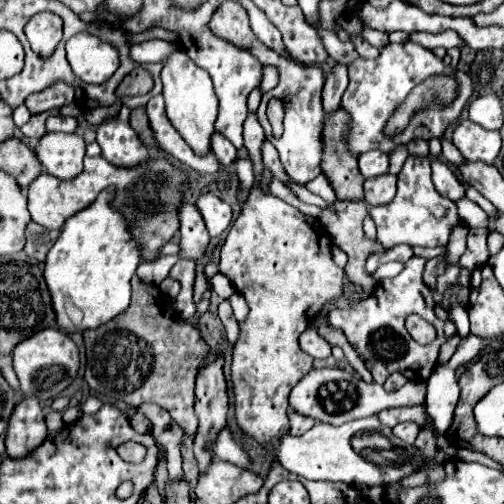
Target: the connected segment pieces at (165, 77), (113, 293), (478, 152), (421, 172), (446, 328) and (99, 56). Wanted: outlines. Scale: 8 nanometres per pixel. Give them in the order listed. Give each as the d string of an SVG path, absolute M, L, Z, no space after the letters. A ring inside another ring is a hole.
M176 51L164 61L162 69L162 83L164 83L164 99L166 99L166 115L182 139L192 147L196 155L212 153L212 135L214 135L214 121L218 113L218 101L214 93L212 79L200 67L196 67L186 51Z
M106 189L104 193L98 195L98 199L86 211L80 211L74 217L70 217L58 241L54 243L54 247L46 257L44 279L52 295L52 307L56 309L56 327L68 335L96 329L102 323L114 319L118 313L122 313L130 305L130 297L132 297L130 279L140 263L140 253L136 243L132 241L132 235L126 229L124 217L110 207L110 199L112 199L112 189Z
M462 119L452 135L452 143L468 161L492 163L500 151L500 133L486 131L484 127Z
M408 157L397 176L397 193L388 205L372 207L370 215L378 229L378 241L392 249L400 243L418 247L442 247L448 243L452 229L460 223L456 203L442 197L430 179L430 157Z
M412 257L406 263L406 269L394 277L394 279L382 279L376 285L376 293L372 293L366 301L362 301L360 305L348 307L348 309L334 309L328 315L328 321L342 329L346 339L350 341L350 345L358 351L358 355L364 359L368 371L372 373L376 383L384 383L386 377L394 371L400 371L402 375L406 375L410 381L426 381L436 363L438 363L438 355L440 355L440 347L456 333L456 325L448 319L448 321L440 321L434 315L434 299L432 299L432 291L430 287L424 285L422 281L422 269L424 269L426 259L422 257ZM416 313L422 319L426 319L428 323L436 325L438 337L434 343L430 345L418 345L406 331L404 327L404 319Z
M78 33L66 41L66 57L78 79L102 83L120 67L116 47L92 33Z

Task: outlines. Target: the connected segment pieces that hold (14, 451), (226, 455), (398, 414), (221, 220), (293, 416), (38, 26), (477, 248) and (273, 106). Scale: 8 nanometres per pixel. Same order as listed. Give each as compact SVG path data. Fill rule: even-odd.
M24 397L16 403L6 429L6 453L14 459L26 457L46 437L44 411L34 397Z
M224 427L218 435L218 441L214 445L214 453L216 453L216 459L222 459L222 461L228 461L232 465L238 465L238 467L248 467L250 463L250 457L244 453L244 449L232 439L232 433L228 427Z
M418 405L418 407L392 407L392 409L384 409L380 411L376 417L380 419L382 425L388 425L388 427L394 427L402 421L422 421L424 419L424 413L426 413L426 407Z
M212 193L200 195L198 201L196 201L196 207L200 209L200 213L204 217L204 223L208 227L210 237L218 237L232 221L230 205L224 203L220 197L212 195Z
M288 409L288 419L290 419L290 433L292 435L302 435L314 425L314 421L310 417L300 417L300 413L296 413L294 409Z
M38 13L26 25L30 47L40 57L48 57L62 39L62 19L52 13Z
M470 229L470 233L468 233L468 247L466 247L466 253L462 255L460 263L464 267L468 267L470 271L488 261L488 249L486 249L488 233L490 233L490 229Z
M272 99L268 101L268 121L272 125L272 134L274 137L279 138L283 132L283 119L284 119L284 105L282 99Z

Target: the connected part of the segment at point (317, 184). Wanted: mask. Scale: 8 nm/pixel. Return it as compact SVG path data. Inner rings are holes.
M320 173L320 177L308 181L308 183L302 185L302 187L306 187L308 191L312 191L314 195L320 195L320 197L326 199L328 203L334 203L334 201L336 201L336 193L332 191L332 185L330 185L328 177L324 177L324 173Z

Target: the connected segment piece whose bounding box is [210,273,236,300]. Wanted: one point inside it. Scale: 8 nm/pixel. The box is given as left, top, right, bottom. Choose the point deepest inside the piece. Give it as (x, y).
(219, 282)

